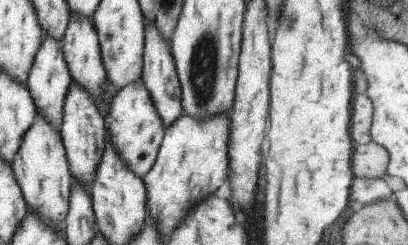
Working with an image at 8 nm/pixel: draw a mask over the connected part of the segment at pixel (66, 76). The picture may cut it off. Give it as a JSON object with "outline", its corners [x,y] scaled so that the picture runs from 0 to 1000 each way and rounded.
{"outline":[[[108,143],[108,159],[88,216],[66,327],[69,367],[86,416],[88,469],[103,465],[113,482],[113,494],[118,494],[127,518],[137,518],[142,535],[150,535],[147,510],[152,510],[157,412],[162,412],[162,388],[167,388],[167,371],[172,371],[176,331],[172,290],[167,290],[167,265],[162,265],[162,241],[157,241],[152,184],[154,171],[137,167],[137,159],[127,159],[127,151],[113,151],[113,143]]]}

